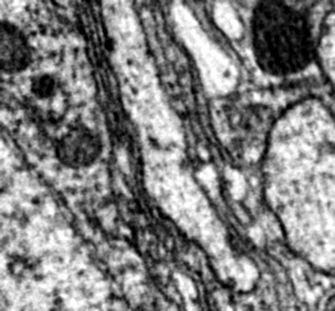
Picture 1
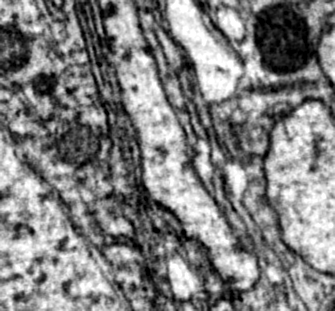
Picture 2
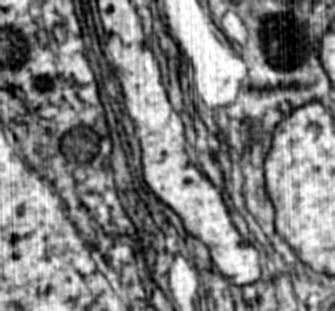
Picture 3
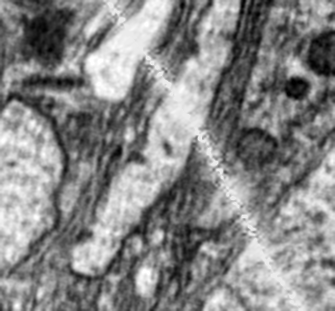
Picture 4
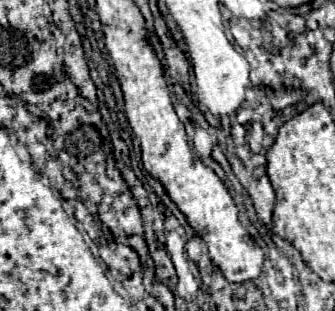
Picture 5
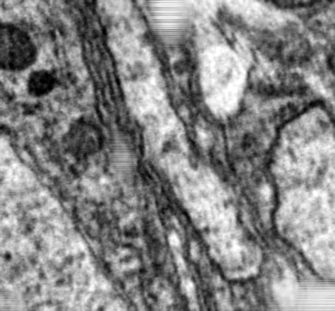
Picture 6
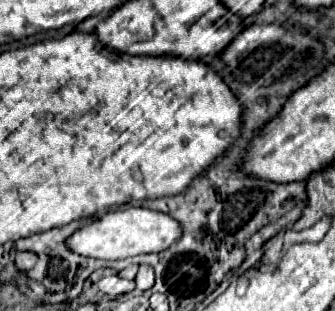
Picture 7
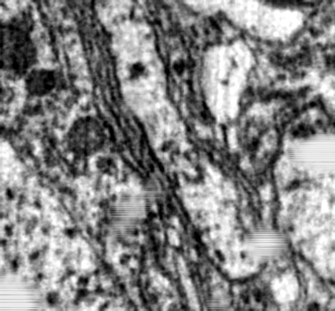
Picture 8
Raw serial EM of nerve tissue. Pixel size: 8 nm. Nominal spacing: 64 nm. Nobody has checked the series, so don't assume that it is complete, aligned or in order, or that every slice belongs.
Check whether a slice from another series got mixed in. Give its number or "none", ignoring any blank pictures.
7

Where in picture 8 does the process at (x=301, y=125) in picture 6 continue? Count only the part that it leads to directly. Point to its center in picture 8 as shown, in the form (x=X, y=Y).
(x=321, y=213)

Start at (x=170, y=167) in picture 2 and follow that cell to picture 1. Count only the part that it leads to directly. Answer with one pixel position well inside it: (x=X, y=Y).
(x=168, y=181)

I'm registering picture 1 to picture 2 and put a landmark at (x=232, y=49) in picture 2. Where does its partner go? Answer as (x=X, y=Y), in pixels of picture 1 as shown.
(x=232, y=49)

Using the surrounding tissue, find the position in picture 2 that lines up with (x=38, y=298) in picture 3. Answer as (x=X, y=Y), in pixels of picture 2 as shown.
(x=38, y=298)

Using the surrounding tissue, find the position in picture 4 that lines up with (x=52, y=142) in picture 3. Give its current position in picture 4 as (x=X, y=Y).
(x=286, y=147)

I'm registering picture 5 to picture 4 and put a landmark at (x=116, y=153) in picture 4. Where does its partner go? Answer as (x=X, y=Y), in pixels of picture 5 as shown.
(x=214, y=158)

